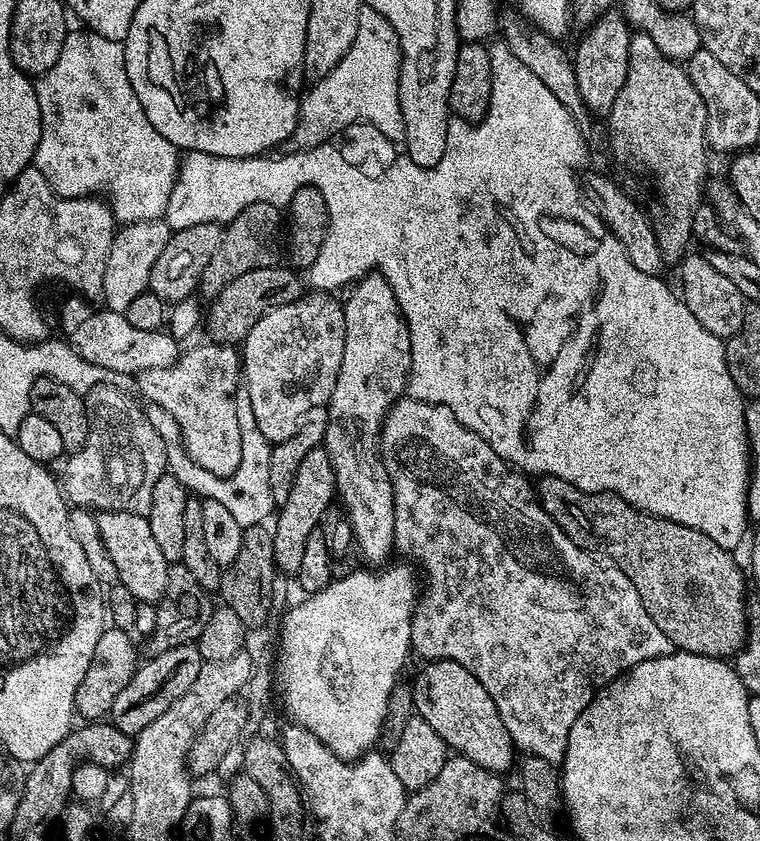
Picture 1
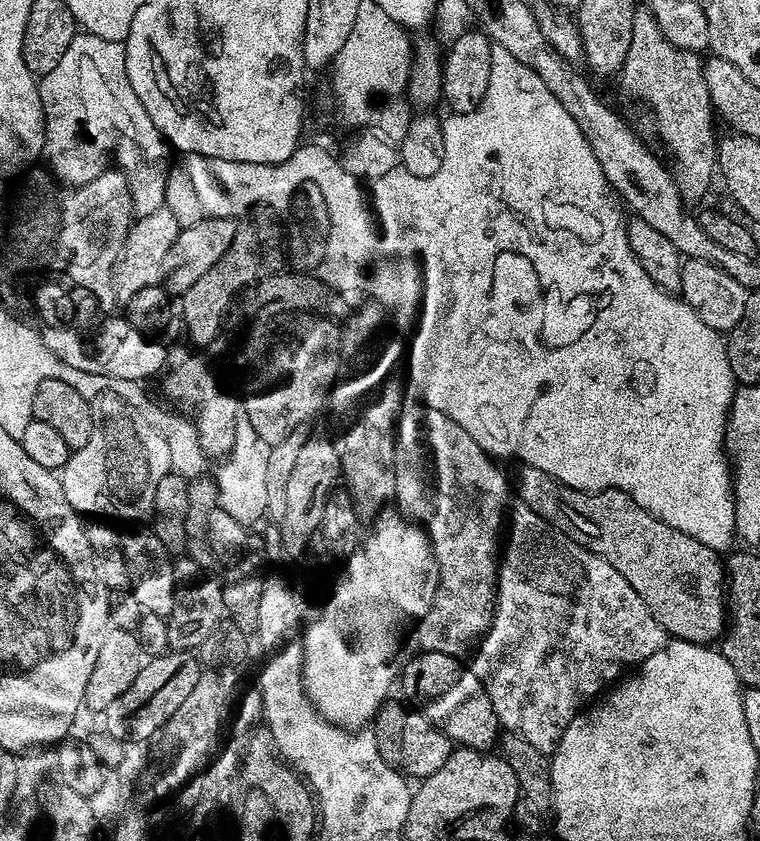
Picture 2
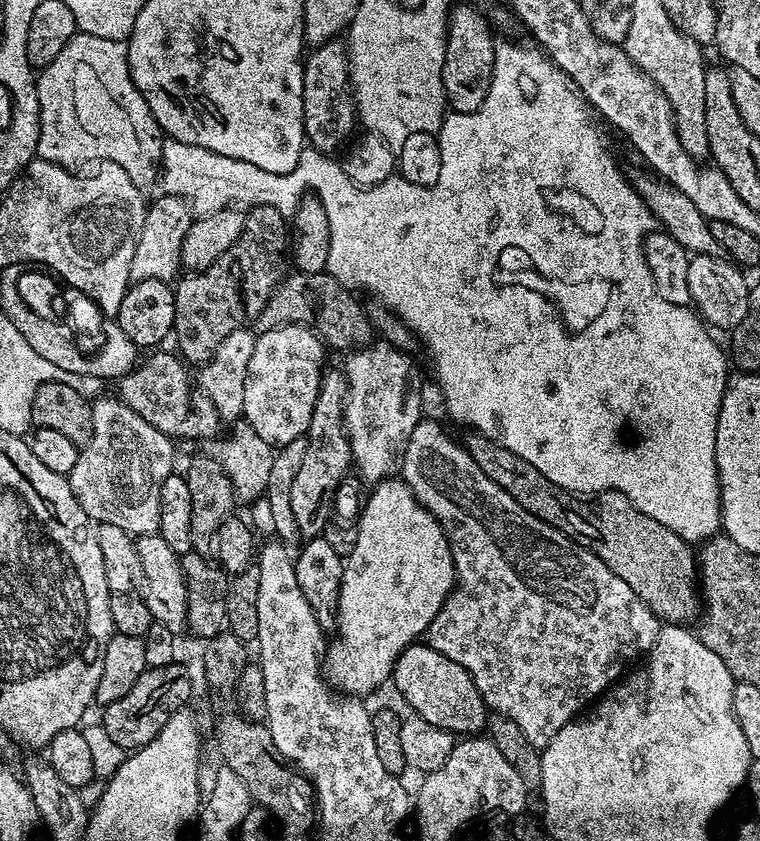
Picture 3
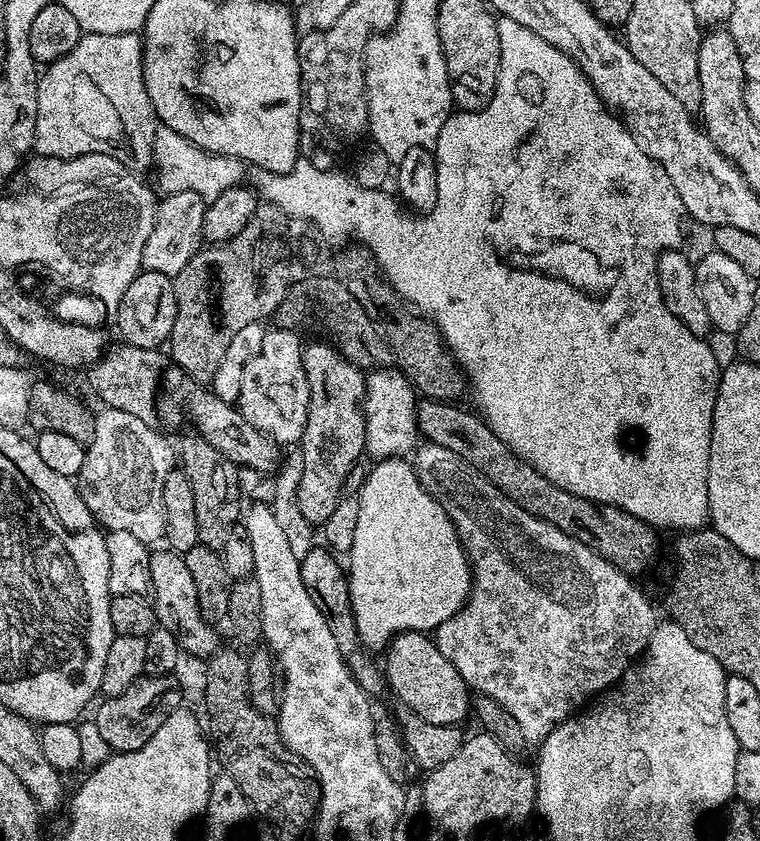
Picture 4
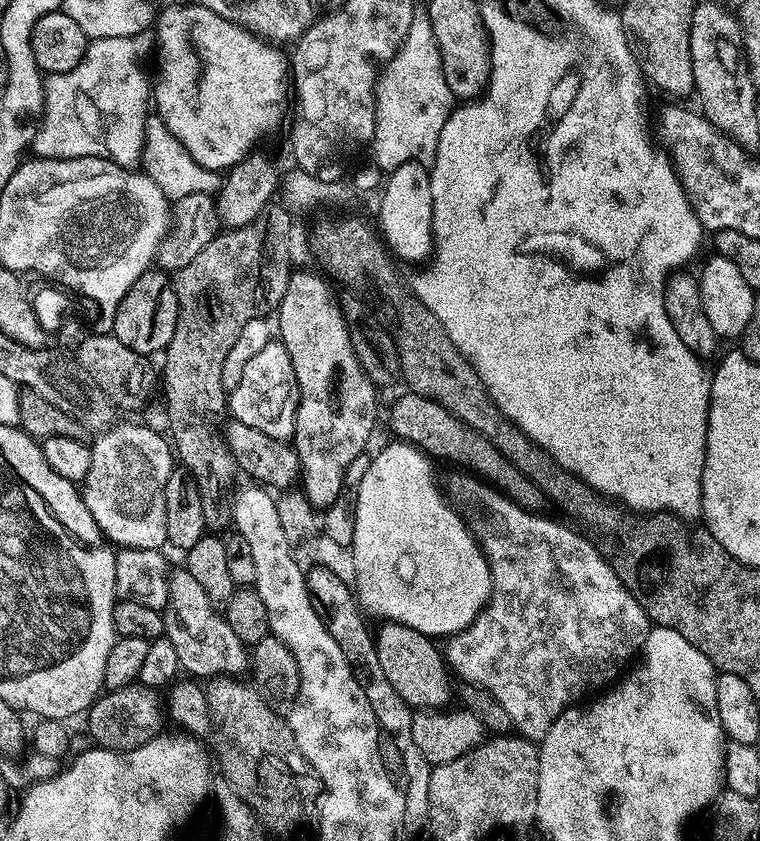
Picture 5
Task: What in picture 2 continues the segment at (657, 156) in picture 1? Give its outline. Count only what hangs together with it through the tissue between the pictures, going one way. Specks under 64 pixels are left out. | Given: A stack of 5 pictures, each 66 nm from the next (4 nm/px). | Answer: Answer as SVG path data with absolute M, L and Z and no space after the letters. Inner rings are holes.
M640 10L634 18L634 34L630 37L630 50L624 59L623 76L625 90L652 107L656 132L672 155L671 163L674 165L680 197L685 205L693 206L707 194L712 176L714 180L718 172L718 132L712 129L714 109L710 102L710 90L706 90L701 57L695 52L674 46L674 42L662 34L652 15Z

